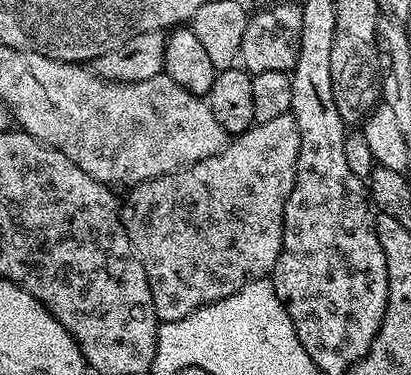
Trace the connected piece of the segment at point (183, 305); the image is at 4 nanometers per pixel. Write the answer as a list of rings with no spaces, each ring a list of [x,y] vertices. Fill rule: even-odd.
[[[289,112],[280,114],[280,118],[271,118],[269,122],[257,122],[247,132],[233,137],[215,156],[204,158],[195,164],[189,164],[178,172],[169,172],[163,176],[157,176],[151,180],[144,180],[129,189],[130,192],[120,204],[122,225],[132,242],[134,252],[140,258],[140,266],[144,266],[144,274],[148,278],[148,286],[152,290],[152,306],[154,312],[162,322],[176,322],[180,318],[188,318],[196,310],[208,306],[217,300],[228,298],[236,294],[248,282],[265,280],[271,275],[280,258],[282,249],[282,223],[284,222],[284,210],[288,202],[288,194],[292,194],[292,186],[296,182],[296,158],[300,154],[300,132],[296,126],[296,118]]]

